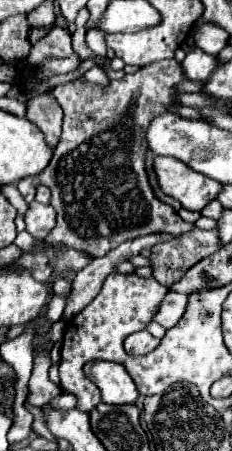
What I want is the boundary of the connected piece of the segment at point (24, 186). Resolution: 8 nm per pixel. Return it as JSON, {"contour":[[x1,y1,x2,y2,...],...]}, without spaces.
{"contour":[[22,178,18,184,16,184,16,188,20,190,20,194,24,196,24,200,30,204,32,200,34,200,34,196,36,196,36,178]]}

